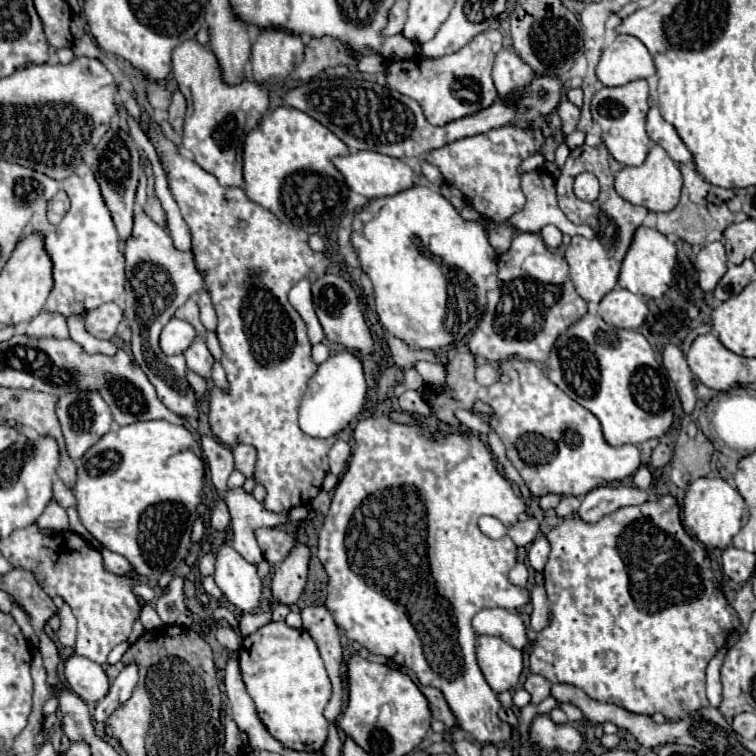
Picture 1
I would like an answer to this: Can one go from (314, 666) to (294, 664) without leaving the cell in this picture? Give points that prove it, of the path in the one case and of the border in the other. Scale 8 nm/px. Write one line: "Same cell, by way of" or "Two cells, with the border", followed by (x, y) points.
Same cell, by way of (304, 667)

